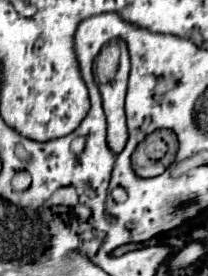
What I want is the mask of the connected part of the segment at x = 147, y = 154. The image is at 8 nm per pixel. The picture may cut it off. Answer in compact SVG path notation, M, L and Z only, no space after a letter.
M172 131L148 135L146 149L136 149L136 153L132 155L132 165L138 167L134 169L134 173L144 175L144 177L160 175L160 169L170 167L170 157L174 161L176 151L178 151L178 141Z

